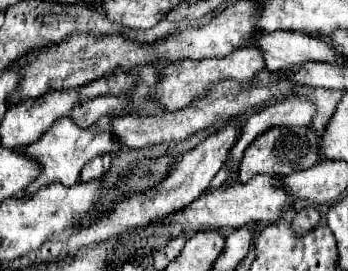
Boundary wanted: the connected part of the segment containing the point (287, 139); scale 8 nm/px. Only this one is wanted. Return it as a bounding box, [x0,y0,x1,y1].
[238,127,320,183]

